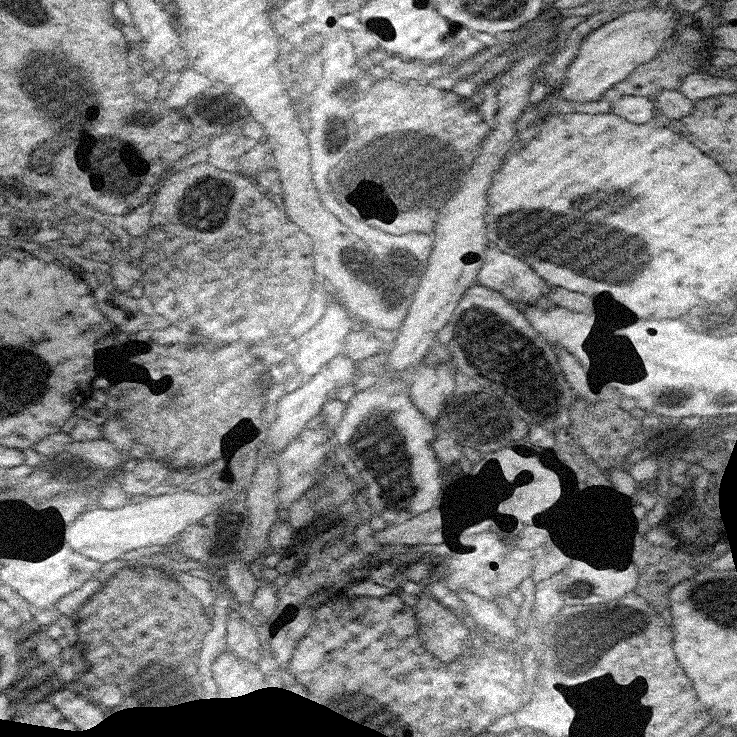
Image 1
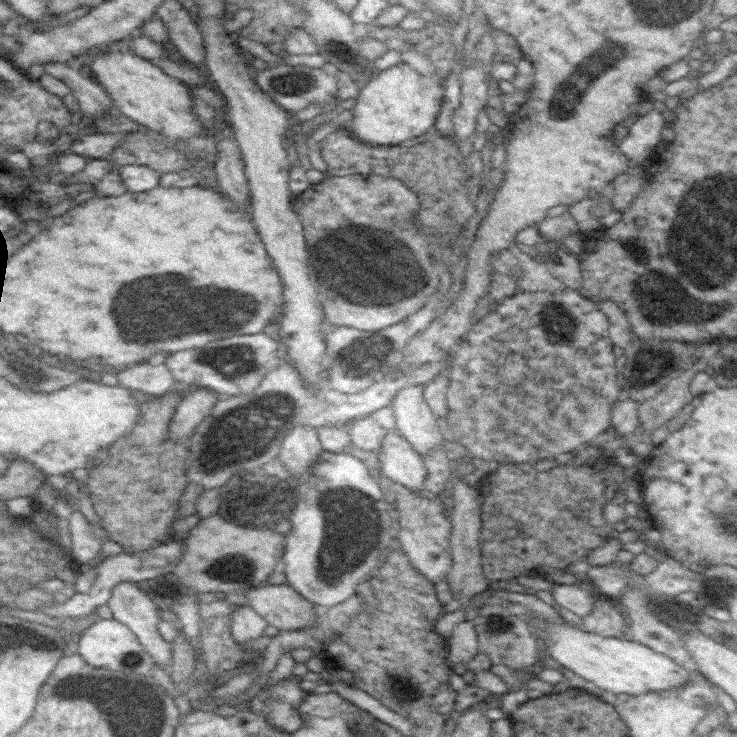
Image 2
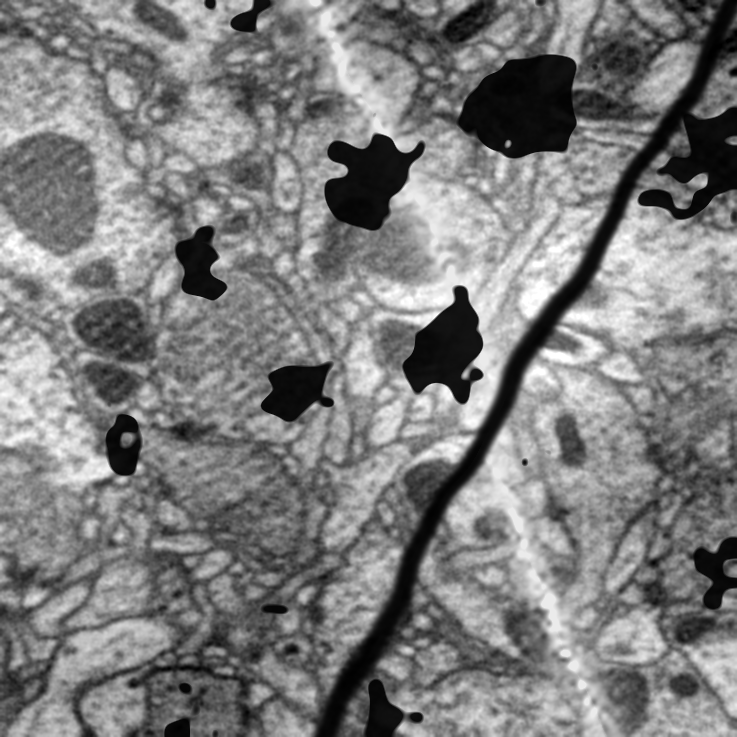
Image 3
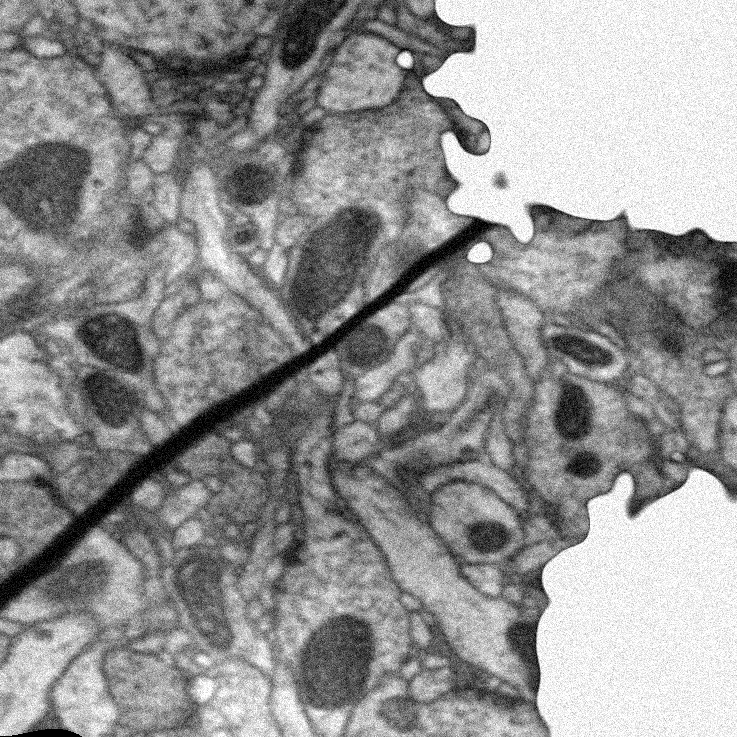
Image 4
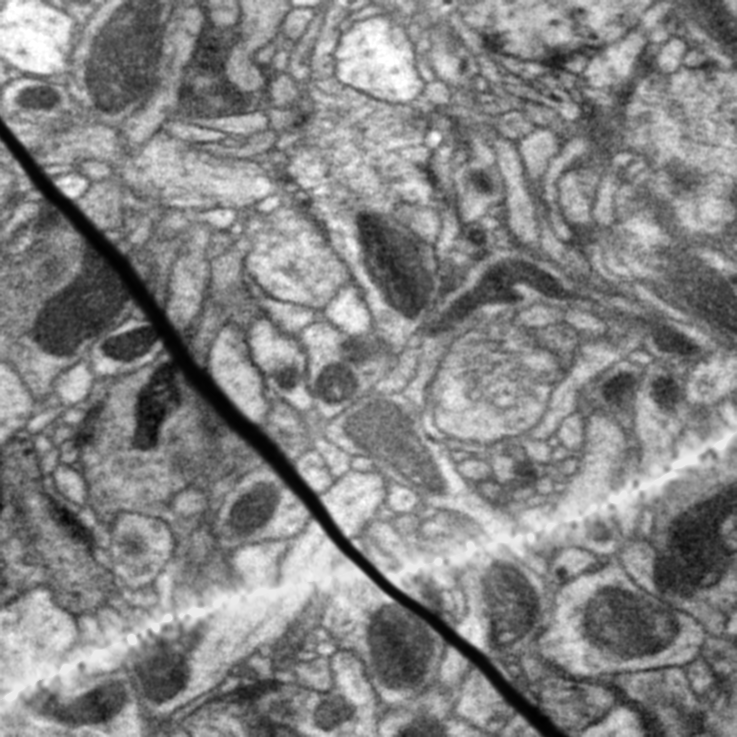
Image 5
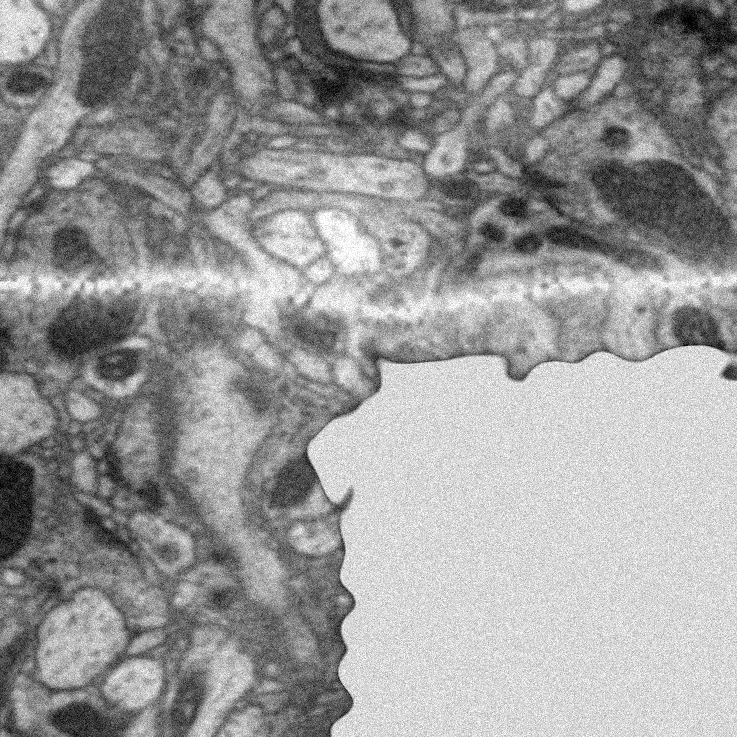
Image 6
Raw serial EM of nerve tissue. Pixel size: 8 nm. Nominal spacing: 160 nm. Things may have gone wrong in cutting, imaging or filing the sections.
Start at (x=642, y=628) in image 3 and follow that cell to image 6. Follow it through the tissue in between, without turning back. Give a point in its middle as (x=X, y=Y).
(x=131, y=684)

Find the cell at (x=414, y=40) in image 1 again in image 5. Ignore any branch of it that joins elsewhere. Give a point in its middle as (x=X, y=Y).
(x=374, y=54)

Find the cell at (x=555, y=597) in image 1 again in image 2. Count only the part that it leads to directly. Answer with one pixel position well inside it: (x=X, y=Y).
(x=128, y=604)

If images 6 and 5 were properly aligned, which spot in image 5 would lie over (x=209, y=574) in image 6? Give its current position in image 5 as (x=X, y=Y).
(x=174, y=577)

